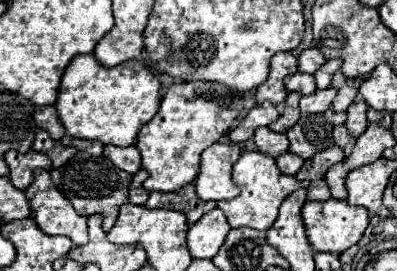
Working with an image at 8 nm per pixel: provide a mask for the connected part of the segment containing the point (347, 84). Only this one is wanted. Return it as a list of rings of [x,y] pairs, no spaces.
[[[335,73],[333,77],[333,87],[337,89],[337,97],[333,99],[333,109],[335,111],[347,111],[347,107],[353,103],[357,91],[359,91],[359,85],[365,81],[365,77],[345,77],[341,73]]]

